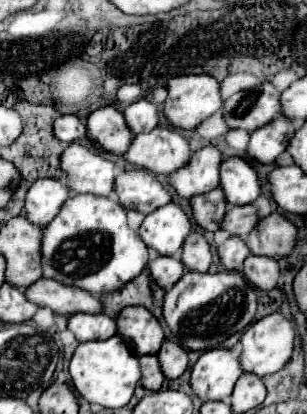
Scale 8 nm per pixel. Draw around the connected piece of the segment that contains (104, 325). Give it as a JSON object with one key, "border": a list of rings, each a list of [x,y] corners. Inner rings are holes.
{"border":[[[76,312],[68,318],[68,328],[80,342],[106,340],[116,334],[116,320],[106,314],[84,314]]]}

